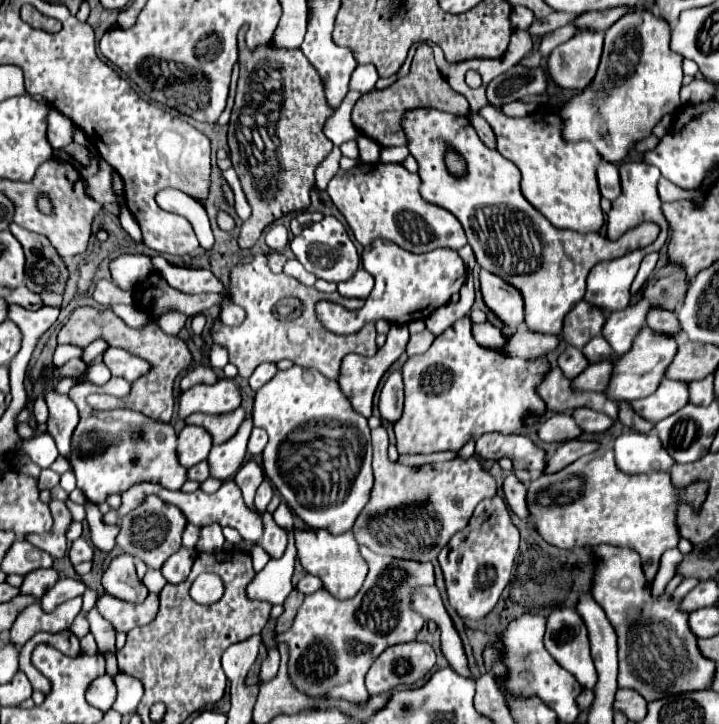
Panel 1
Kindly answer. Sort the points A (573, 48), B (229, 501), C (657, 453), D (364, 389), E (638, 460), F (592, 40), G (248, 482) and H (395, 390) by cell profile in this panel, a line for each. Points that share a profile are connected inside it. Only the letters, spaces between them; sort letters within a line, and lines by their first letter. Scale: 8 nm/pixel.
A F
B
C E
D
G
H

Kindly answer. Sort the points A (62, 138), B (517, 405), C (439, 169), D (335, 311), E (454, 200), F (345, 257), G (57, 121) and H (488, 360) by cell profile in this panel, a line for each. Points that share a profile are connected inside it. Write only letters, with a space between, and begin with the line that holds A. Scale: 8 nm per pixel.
A G
B H
C E
D
F

